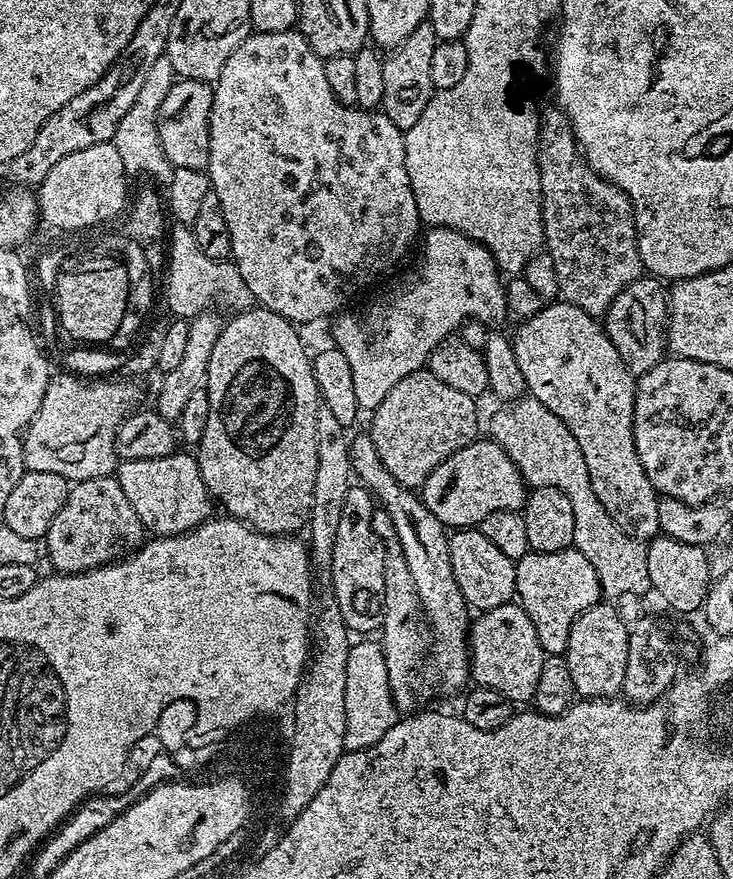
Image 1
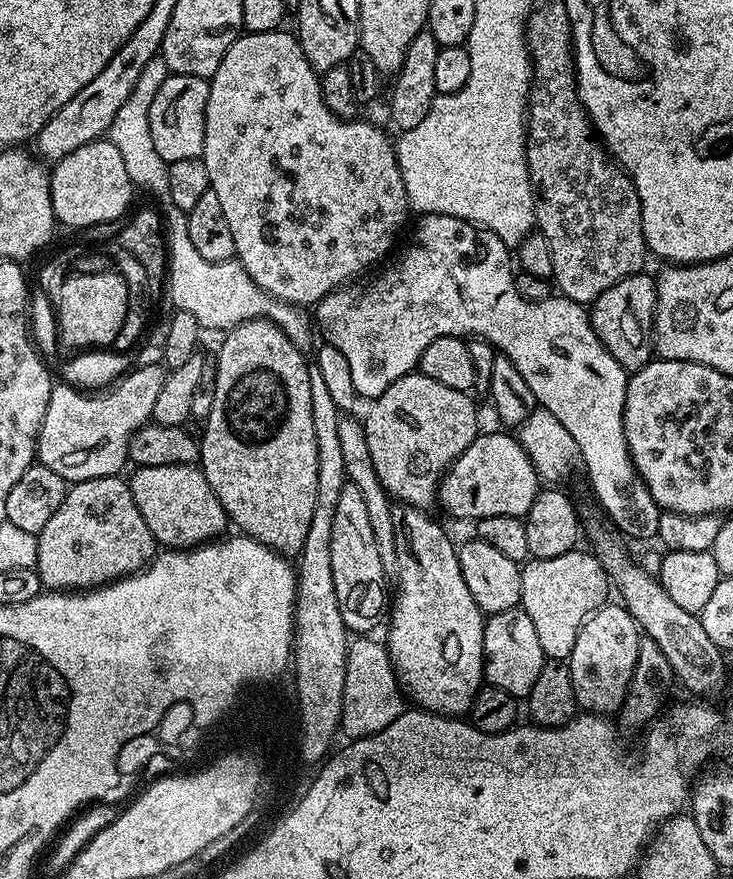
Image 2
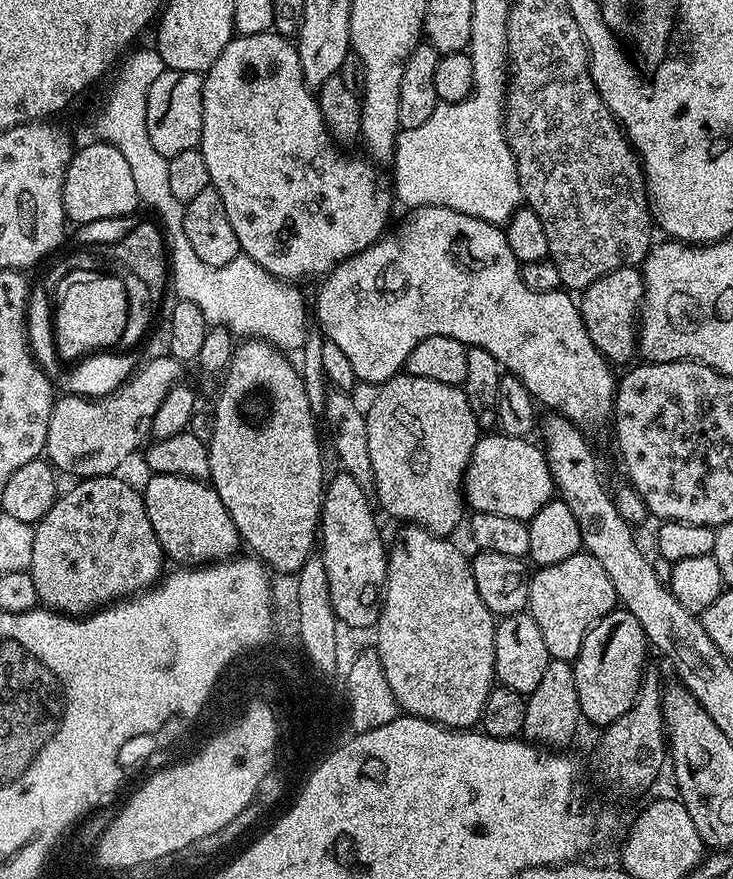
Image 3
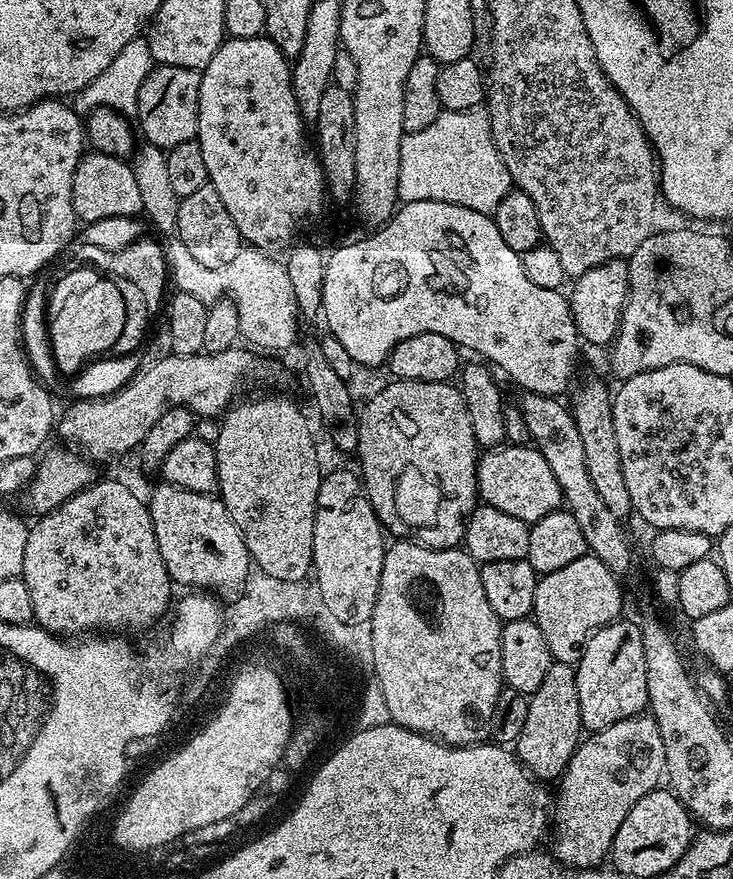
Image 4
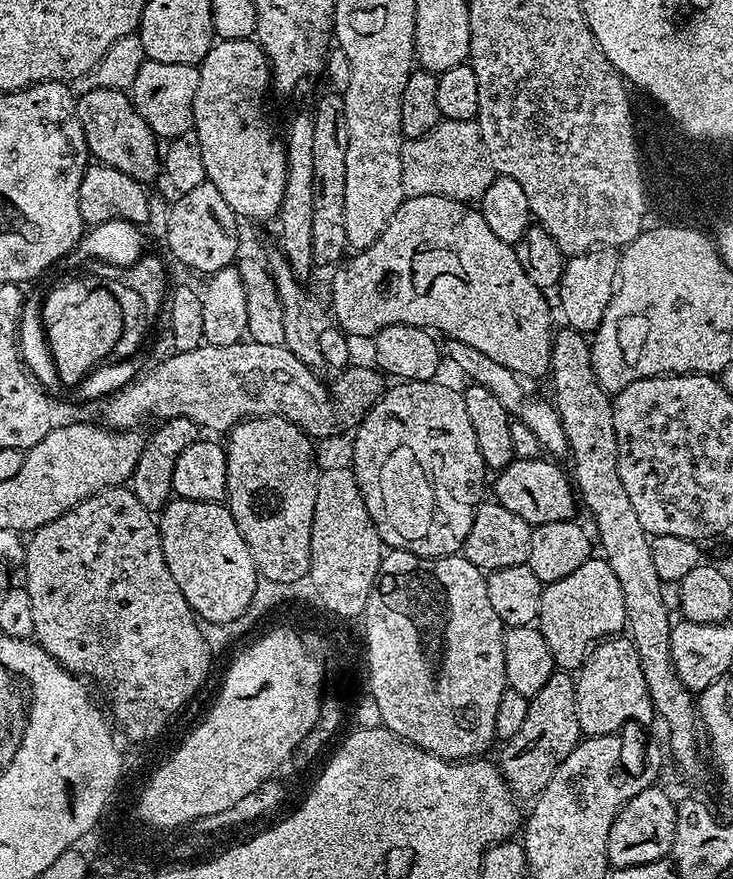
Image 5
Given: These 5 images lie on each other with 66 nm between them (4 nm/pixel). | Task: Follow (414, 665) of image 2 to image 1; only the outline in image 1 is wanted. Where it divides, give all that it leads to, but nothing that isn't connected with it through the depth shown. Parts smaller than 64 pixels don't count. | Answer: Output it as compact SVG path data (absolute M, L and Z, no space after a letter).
M371 435L352 436L349 439L349 458L355 479L368 491L373 501L390 514L390 522L398 530L398 542L402 542L402 554L410 574L414 574L414 586L420 595L420 607L430 629L430 660L440 671L444 684L460 684L470 676L470 649L467 645L470 635L470 609L464 603L454 582L454 570L450 570L449 533L444 524L426 510L423 500L413 489L403 488L382 466L378 458L378 446L374 446Z

